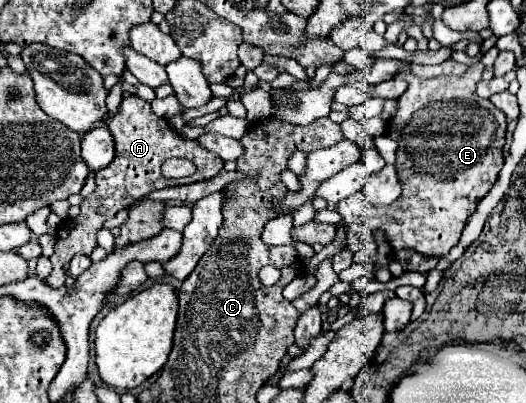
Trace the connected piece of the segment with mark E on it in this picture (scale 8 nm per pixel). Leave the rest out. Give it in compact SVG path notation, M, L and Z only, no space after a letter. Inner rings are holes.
M400 62L398 76L408 82L408 90L398 98L398 112L386 124L388 136L398 140L396 150L396 174L402 186L402 196L388 206L376 206L368 198L360 198L362 192L348 196L350 222L362 222L370 230L380 230L388 246L398 250L414 250L422 256L442 254L446 256L460 240L466 218L474 212L478 200L494 186L498 174L504 166L504 136L506 136L506 116L494 108L490 100L476 94L476 82L482 78L484 66L476 62L466 70L464 76L440 76L434 80L420 80L410 72L408 62ZM412 138L432 140L424 146L414 144Z

